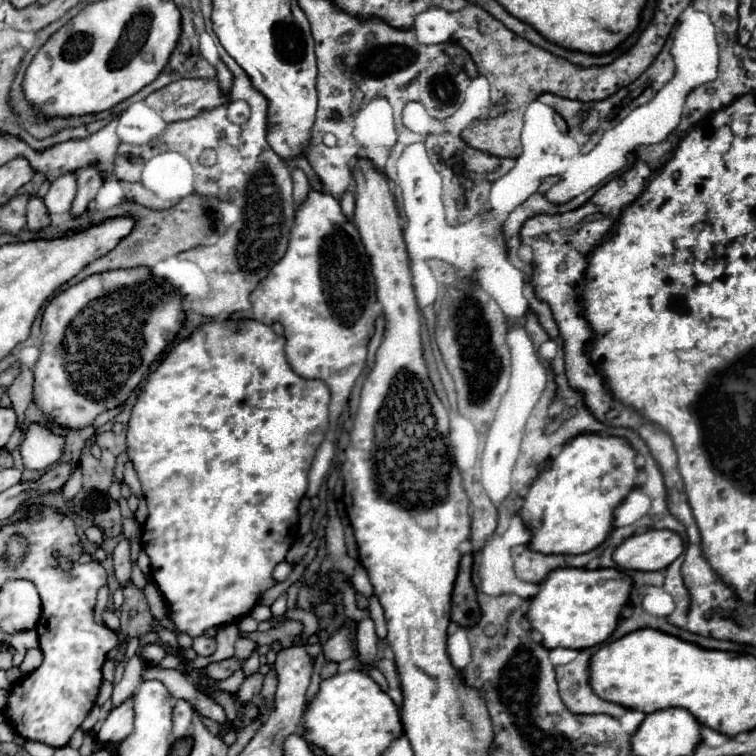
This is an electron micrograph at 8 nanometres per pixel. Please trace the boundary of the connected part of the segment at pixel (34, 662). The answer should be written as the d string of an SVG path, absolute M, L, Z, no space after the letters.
M38 648L26 650L26 656L24 656L22 664L20 664L20 672L24 672L24 674L32 672L36 666L40 666L40 658L42 658L42 654L40 654Z

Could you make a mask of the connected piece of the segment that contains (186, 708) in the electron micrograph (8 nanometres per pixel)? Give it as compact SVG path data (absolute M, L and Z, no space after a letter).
M176 700L176 706L174 706L174 712L172 712L172 736L178 740L178 738L184 738L188 734L188 728L192 724L192 714L194 714L194 708L186 702L186 700Z

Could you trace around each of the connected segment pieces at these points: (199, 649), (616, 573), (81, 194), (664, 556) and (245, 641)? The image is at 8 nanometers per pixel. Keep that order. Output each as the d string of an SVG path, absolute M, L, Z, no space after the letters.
M198 636L198 638L194 638L192 648L196 650L198 656L210 656L216 650L216 640L214 638L206 638L206 636Z
M558 568L542 582L538 594L530 598L526 620L532 630L542 634L542 646L552 648L592 648L602 644L618 624L620 610L626 606L632 578L616 568Z
M84 168L76 174L76 180L78 180L78 192L76 192L76 198L72 202L72 208L70 208L70 214L72 218L78 218L86 212L90 200L96 196L96 192L100 190L100 186L104 184L100 172L96 168Z
M646 530L626 538L612 554L618 568L624 570L664 570L682 554L682 538L672 530Z
M240 638L236 644L236 656L234 658L248 658L256 650L256 644L250 638Z

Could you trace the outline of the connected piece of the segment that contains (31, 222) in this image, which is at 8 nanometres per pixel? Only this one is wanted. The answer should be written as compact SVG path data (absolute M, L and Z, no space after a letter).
M30 198L28 202L28 230L38 232L50 224L48 210L40 198Z

